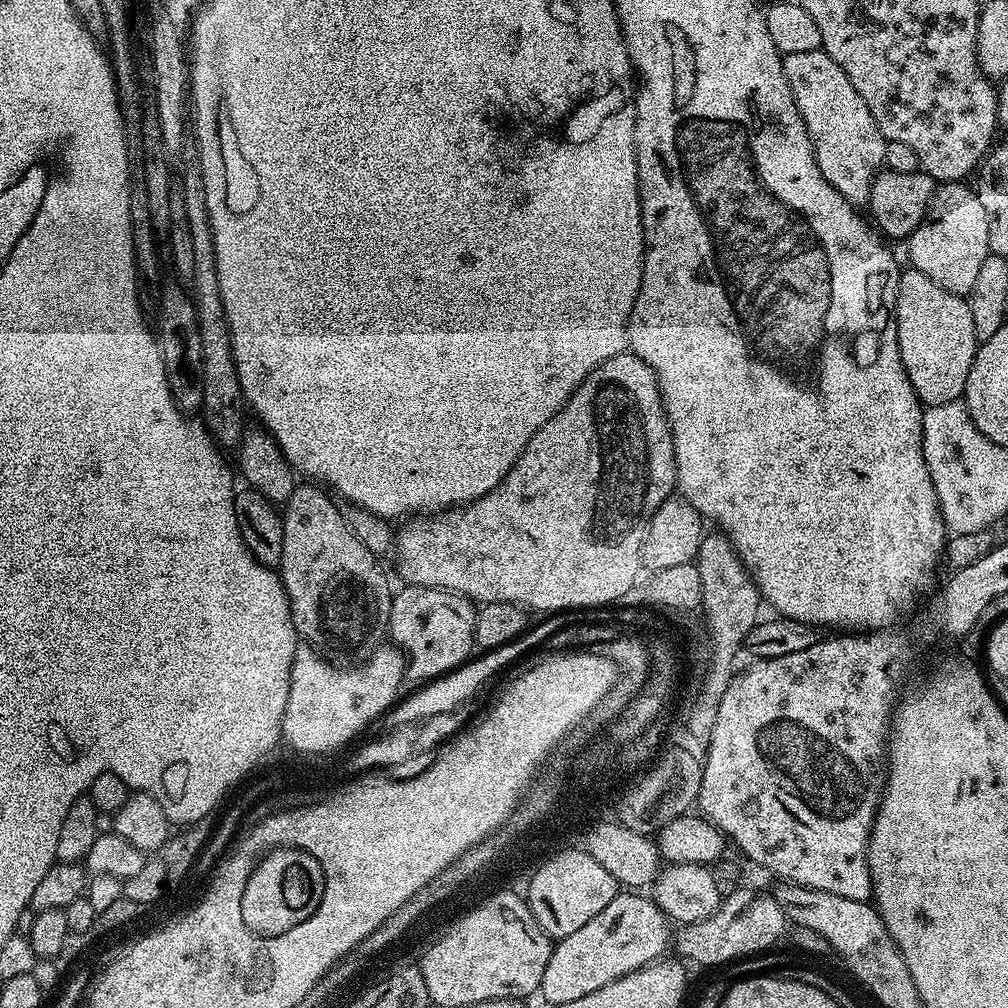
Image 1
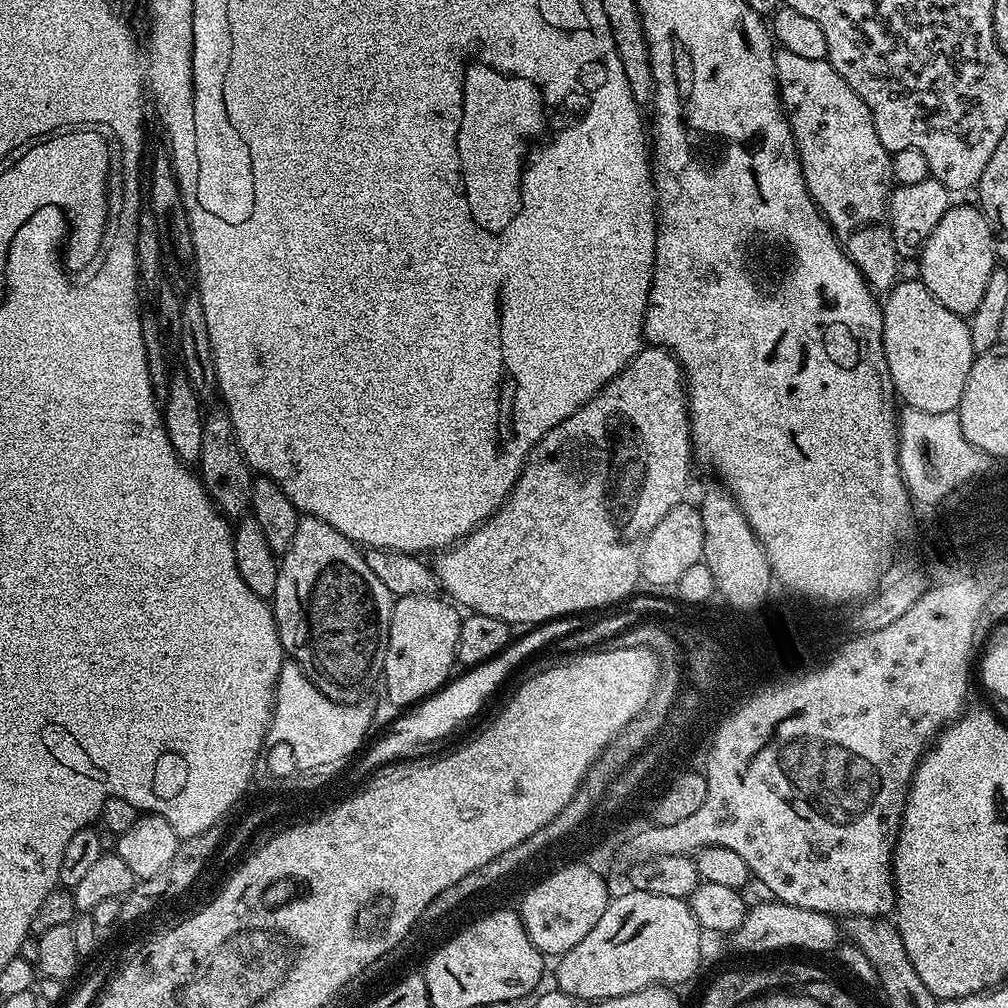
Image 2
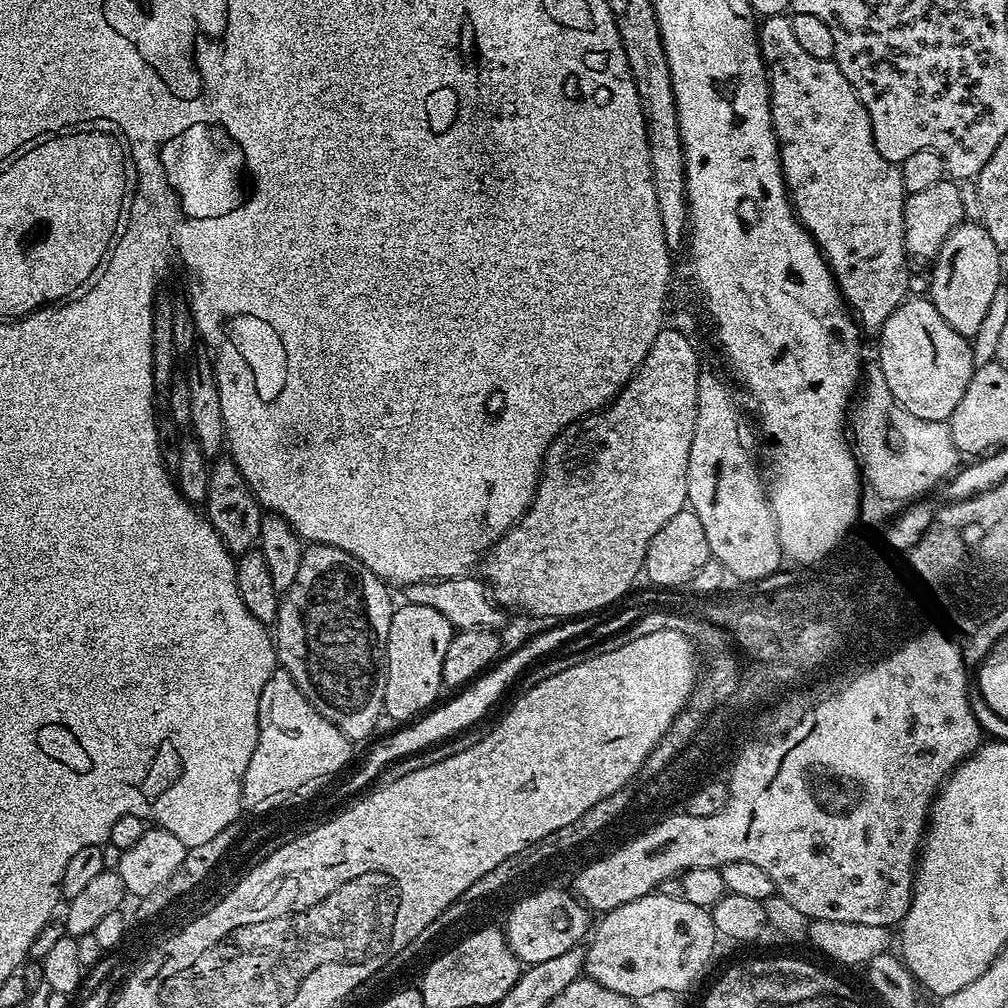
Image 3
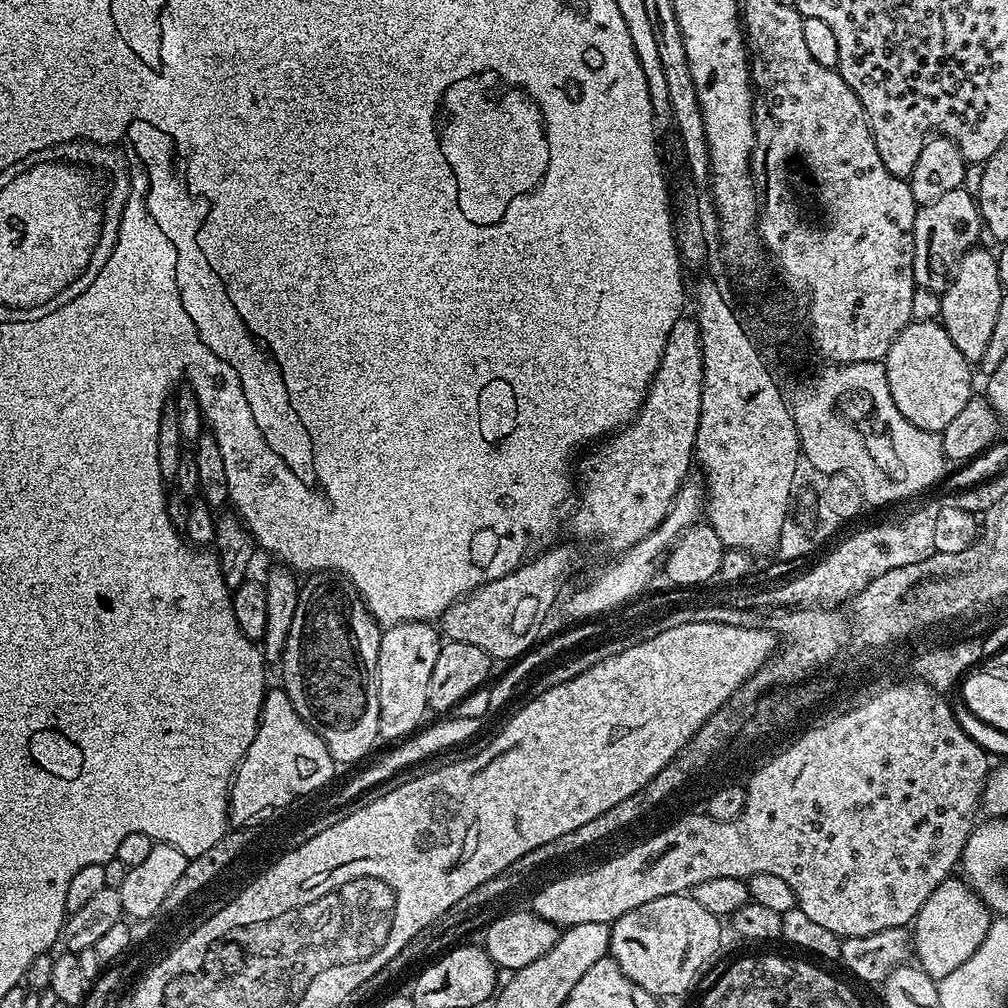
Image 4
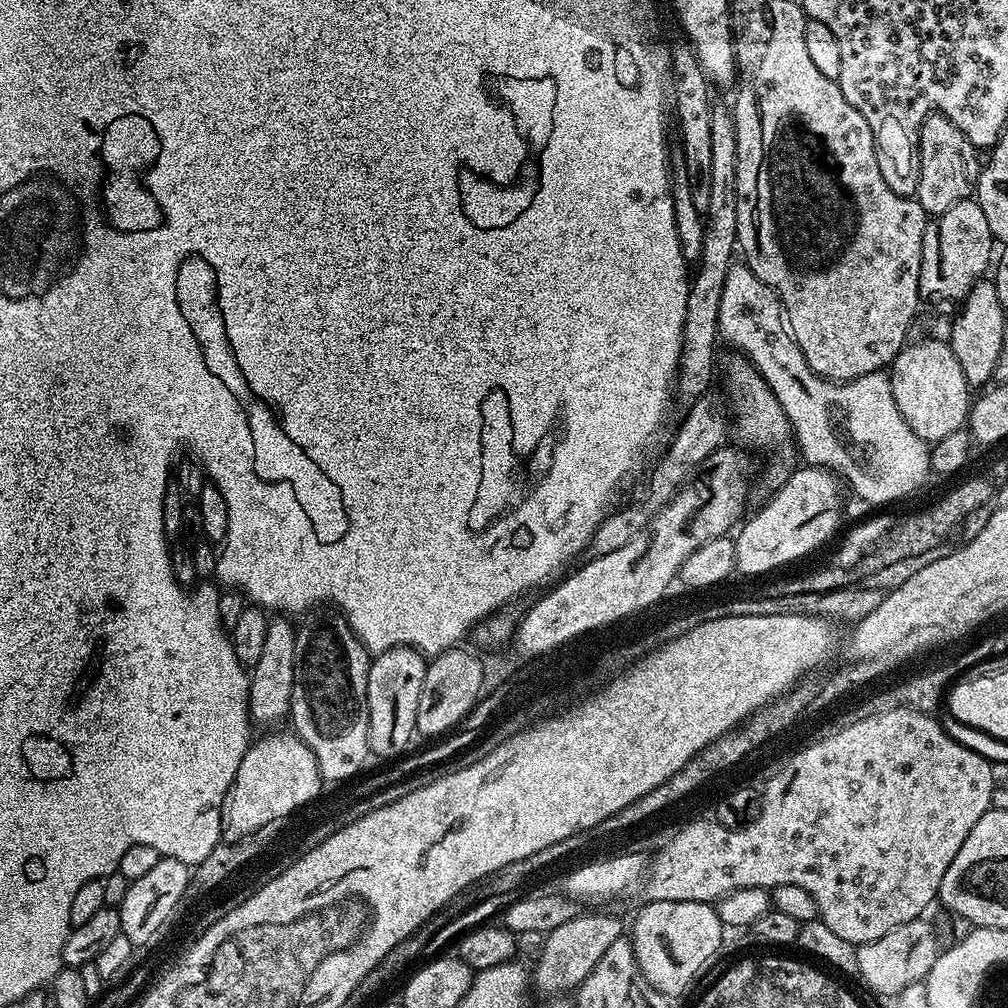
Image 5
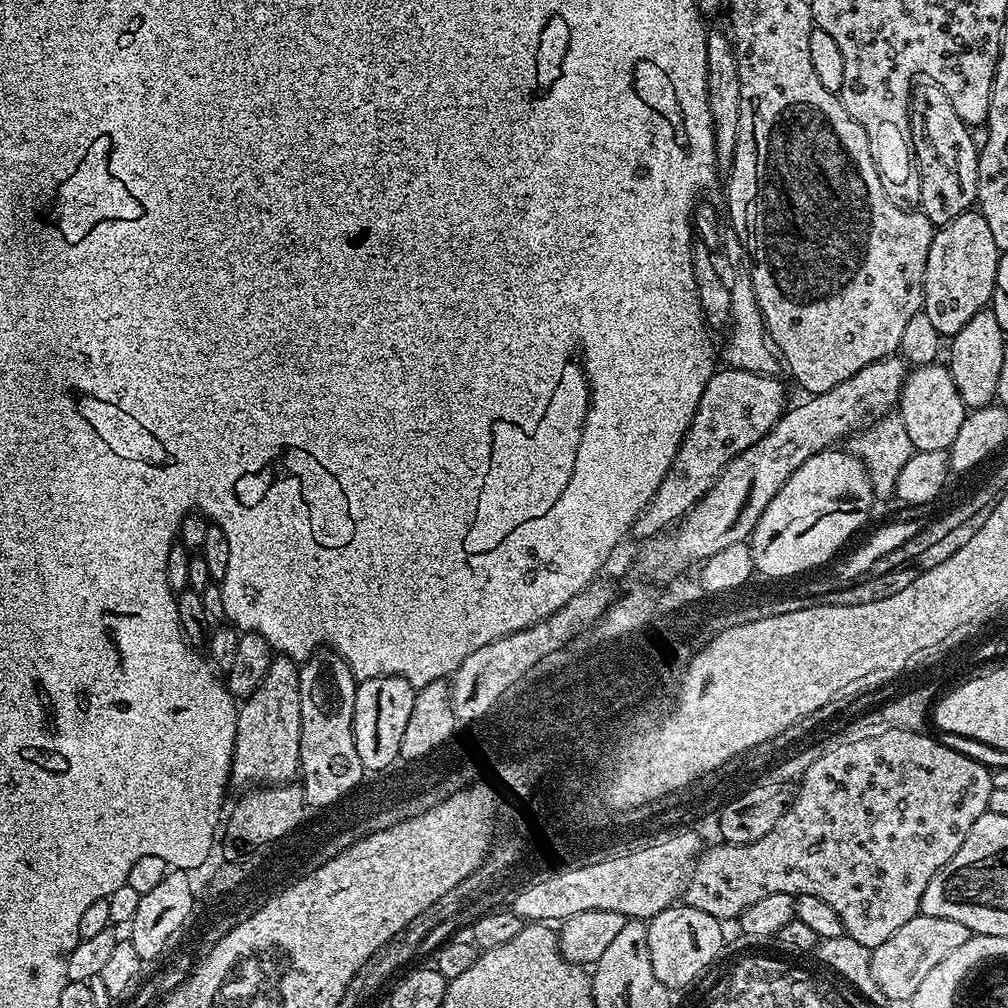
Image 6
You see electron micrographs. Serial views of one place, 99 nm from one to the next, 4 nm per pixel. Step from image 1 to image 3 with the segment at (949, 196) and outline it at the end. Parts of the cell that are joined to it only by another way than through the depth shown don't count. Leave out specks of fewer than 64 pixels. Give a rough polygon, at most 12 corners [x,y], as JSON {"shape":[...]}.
{"shape":[[983,223],[942,242],[927,295],[974,337],[1002,286]]}

